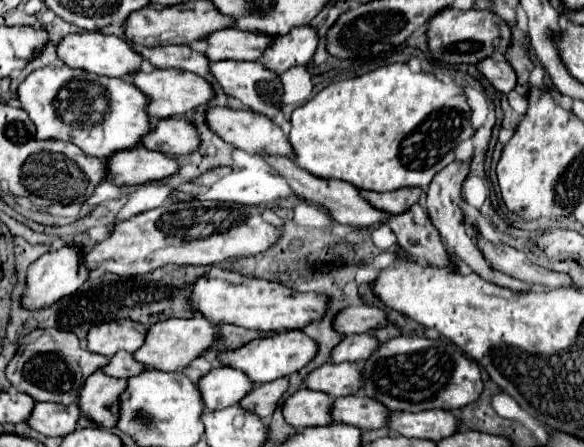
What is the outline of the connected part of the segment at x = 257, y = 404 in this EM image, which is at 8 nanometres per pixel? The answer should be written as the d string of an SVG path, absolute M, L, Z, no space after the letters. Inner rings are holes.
M278 378L274 382L256 386L256 388L252 388L252 392L248 392L240 400L240 406L254 412L256 416L260 416L268 424L272 418L272 412L276 408L276 402L286 392L286 388L288 388L288 378Z

